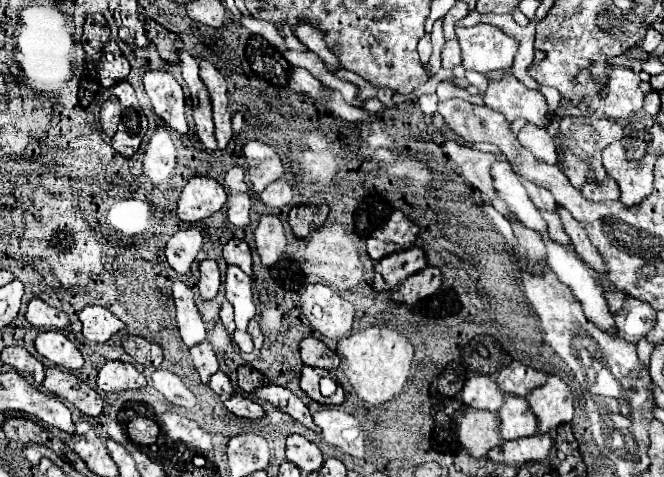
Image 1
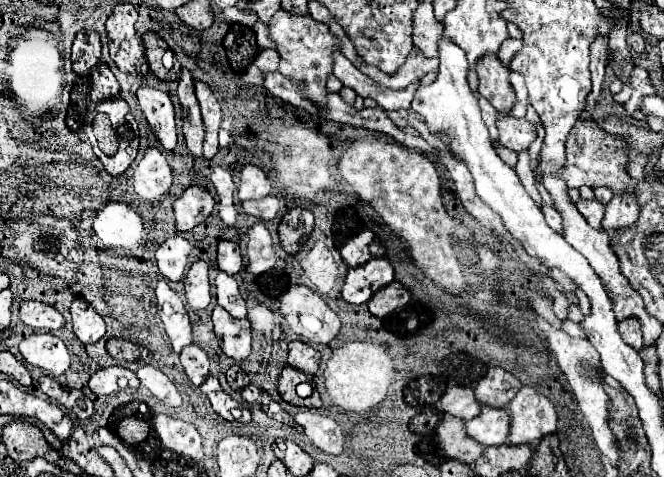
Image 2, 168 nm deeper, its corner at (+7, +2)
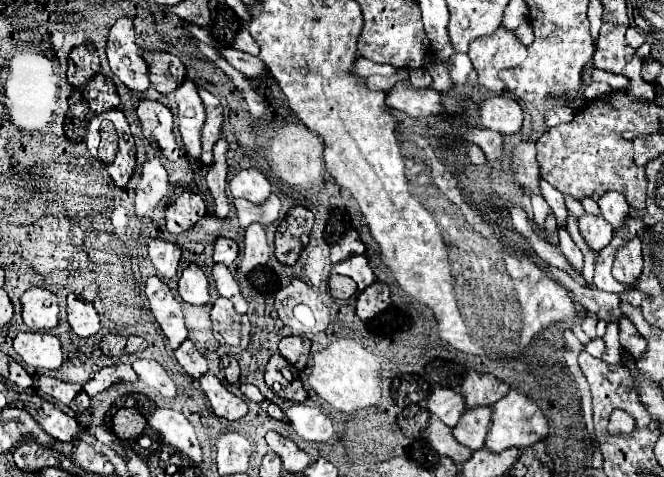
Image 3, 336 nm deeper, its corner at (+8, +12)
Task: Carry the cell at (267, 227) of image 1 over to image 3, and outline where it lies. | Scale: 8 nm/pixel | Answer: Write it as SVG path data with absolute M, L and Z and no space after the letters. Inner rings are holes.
M250 224L244 232L244 252L240 270L250 272L258 266L264 266L268 260L270 260L270 248L264 228L260 224Z

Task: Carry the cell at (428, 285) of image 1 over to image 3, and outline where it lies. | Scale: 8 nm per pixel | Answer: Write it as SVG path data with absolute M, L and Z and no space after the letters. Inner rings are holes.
M374 282L356 296L356 316L364 322L374 318L388 306L390 306L390 290L384 282Z

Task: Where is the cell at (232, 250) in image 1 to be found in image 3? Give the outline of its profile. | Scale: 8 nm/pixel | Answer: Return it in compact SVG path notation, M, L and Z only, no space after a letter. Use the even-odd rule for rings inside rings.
M218 238L214 246L214 262L230 266L238 256L238 244L232 238Z

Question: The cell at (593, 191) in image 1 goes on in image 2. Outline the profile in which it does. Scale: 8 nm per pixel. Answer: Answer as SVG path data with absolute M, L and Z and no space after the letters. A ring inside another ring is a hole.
M591 198L591 200L579 200L577 202L577 210L585 216L585 220L593 226L593 228L597 228L597 230L601 230L601 220L603 220L603 214L605 214L605 206L603 206L603 202L599 202L597 198Z

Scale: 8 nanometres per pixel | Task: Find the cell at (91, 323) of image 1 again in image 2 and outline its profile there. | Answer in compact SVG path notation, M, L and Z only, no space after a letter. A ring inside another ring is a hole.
M75 300L71 304L73 332L83 344L95 344L107 330L105 320L95 312L95 308L85 300Z

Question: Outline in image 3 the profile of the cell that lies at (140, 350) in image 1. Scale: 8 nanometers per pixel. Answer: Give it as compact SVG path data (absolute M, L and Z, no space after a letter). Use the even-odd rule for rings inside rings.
M104 336L100 342L100 348L102 348L102 352L108 354L112 348L122 348L124 342L126 342L124 336Z

